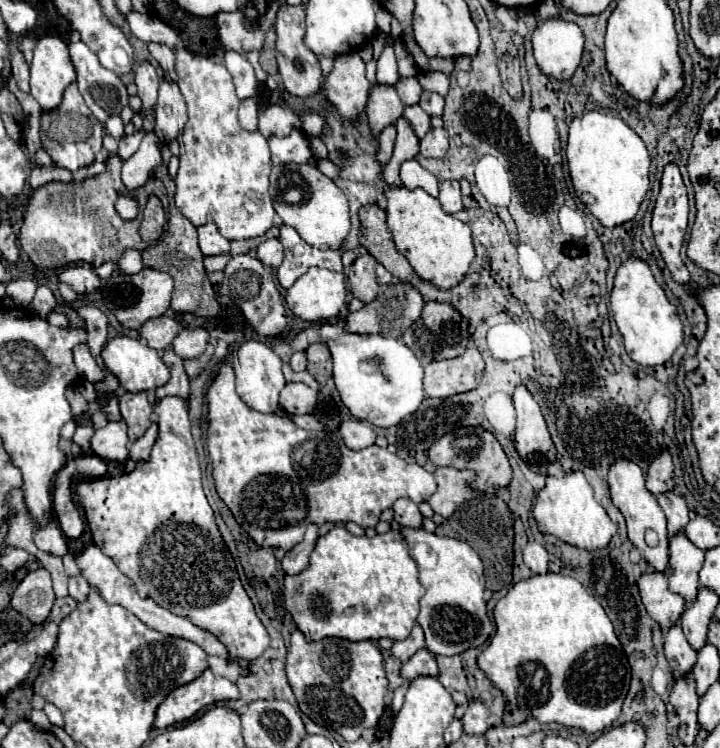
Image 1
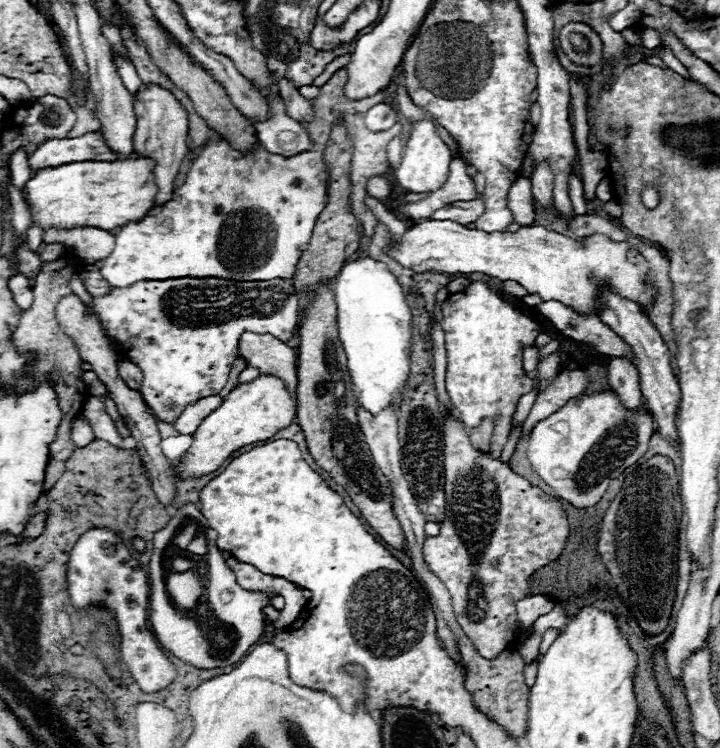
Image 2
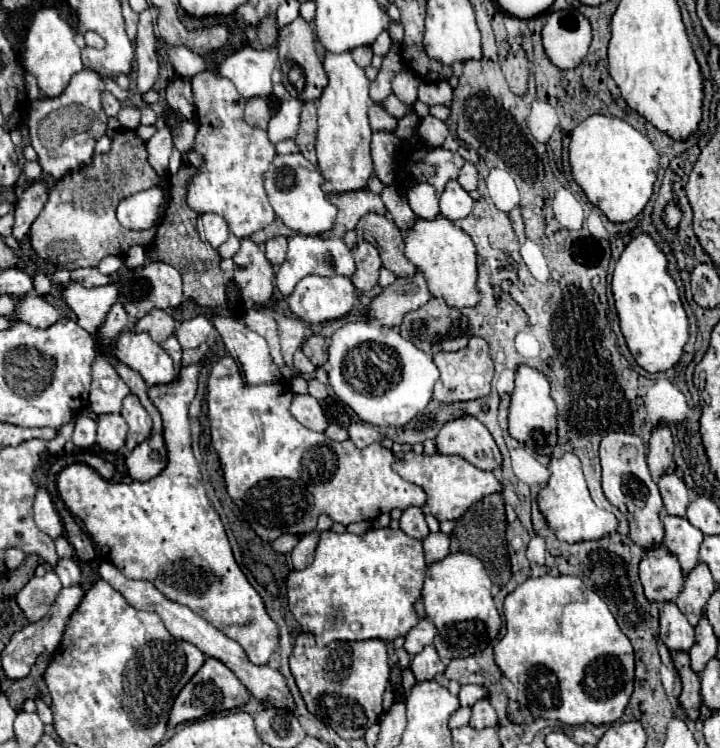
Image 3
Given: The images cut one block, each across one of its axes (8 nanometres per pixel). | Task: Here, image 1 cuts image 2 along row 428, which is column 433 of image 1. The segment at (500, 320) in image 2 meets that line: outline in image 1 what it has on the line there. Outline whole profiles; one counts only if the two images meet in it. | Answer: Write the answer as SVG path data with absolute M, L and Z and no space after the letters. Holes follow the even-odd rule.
M222 364L216 380L208 388L208 422L210 426L206 434L206 448L212 460L212 478L216 484L216 492L230 508L236 522L258 546L290 550L304 538L304 530L308 524L322 526L324 522L356 522L362 528L374 528L380 520L382 510L390 508L398 498L410 498L416 504L430 498L428 504L432 506L432 510L448 518L464 500L478 494L470 488L472 478L476 478L472 470L436 468L432 472L426 466L408 464L386 448L378 448L376 444L364 450L350 450L342 438L328 432L302 430L292 420L248 410L248 406L236 394L234 370L230 364Z

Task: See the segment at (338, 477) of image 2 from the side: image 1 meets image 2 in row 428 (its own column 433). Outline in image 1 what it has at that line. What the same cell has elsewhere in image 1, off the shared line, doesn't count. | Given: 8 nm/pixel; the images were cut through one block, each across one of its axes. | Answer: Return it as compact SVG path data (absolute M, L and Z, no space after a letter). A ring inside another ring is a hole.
M428 302L422 310L422 316L406 330L406 334L402 338L420 362L450 360L450 358L456 358L456 356L464 354L464 350L466 350L468 322L464 320L464 316L452 304Z

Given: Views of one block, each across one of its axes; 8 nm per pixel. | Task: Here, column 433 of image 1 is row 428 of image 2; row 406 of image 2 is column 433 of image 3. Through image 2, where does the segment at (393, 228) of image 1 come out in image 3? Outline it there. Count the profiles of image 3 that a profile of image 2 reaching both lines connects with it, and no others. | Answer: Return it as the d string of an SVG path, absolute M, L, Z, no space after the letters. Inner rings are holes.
M438 214L432 220L416 218L414 226L404 232L404 256L424 274L432 296L444 298L448 306L464 308L480 302L476 290L478 276L478 254L472 238L456 226L452 220Z

